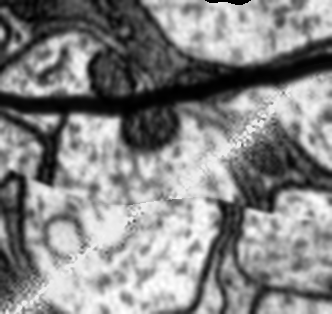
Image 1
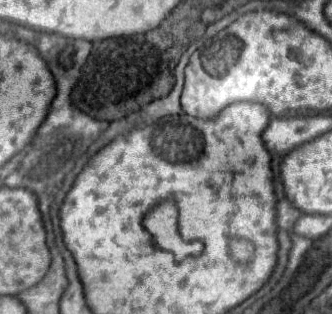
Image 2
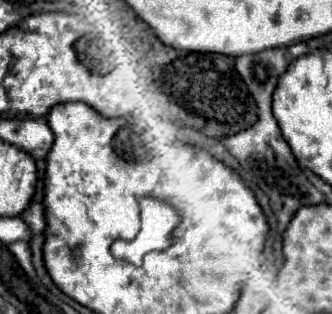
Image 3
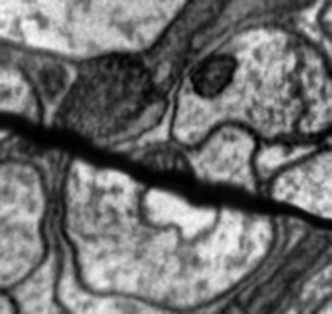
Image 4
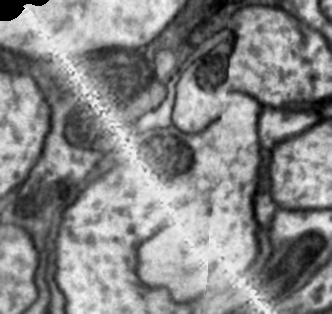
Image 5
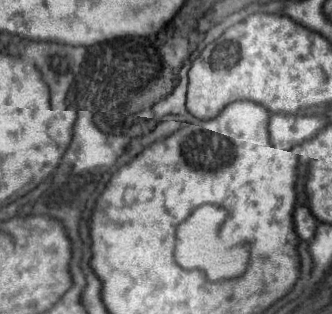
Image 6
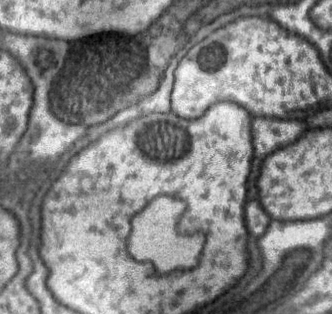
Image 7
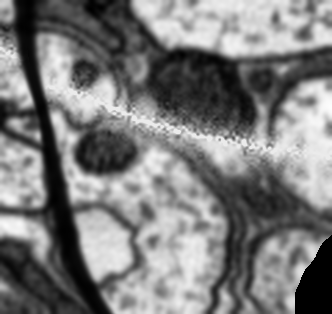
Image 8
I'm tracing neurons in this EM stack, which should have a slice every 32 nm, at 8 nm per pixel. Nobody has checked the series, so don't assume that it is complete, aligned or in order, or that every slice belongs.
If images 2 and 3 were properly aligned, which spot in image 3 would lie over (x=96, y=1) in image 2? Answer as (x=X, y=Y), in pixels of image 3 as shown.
(x=226, y=17)

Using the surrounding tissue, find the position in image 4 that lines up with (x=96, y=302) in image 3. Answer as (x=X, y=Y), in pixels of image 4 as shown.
(x=225, y=284)

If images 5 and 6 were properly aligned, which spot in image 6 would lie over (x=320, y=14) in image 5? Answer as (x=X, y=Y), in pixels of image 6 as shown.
(x=325, y=17)

